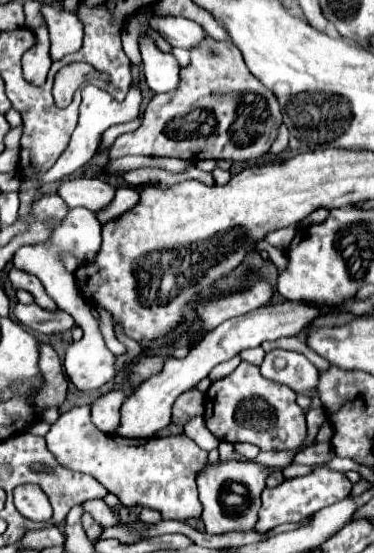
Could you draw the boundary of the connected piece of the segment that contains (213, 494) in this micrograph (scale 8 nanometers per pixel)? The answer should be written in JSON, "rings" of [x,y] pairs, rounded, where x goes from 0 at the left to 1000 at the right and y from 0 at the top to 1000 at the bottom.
{"rings":[[[586,834],[553,841],[553,848],[527,863],[532,899],[543,910],[537,939],[559,967],[591,967],[612,960],[671,960],[682,957],[682,939],[698,910],[698,888],[709,884],[709,863],[735,852],[730,844],[650,837],[650,834]]]}

